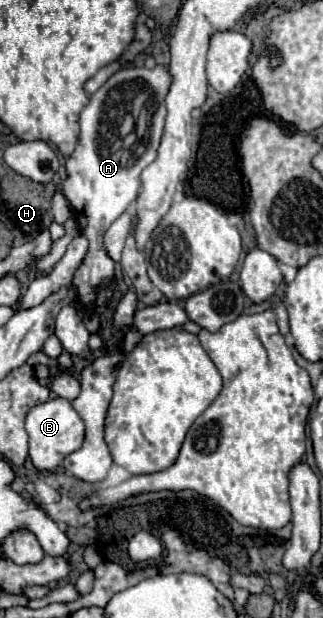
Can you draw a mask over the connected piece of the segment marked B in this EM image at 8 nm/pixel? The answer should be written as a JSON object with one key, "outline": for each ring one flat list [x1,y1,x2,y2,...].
{"outline":[[53,398,29,410,25,420,25,430,29,434,29,456,37,470,55,470,63,458,81,448,85,438,85,424,73,410,71,402,65,398]]}

